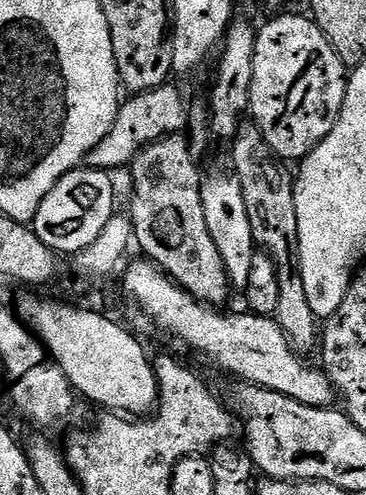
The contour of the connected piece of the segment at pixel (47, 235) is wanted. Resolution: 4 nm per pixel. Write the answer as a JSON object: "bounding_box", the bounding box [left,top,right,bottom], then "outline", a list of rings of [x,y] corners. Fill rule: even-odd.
{"bounding_box":[34,168,117,256],"outline":[[[77,168],[62,176],[62,180],[58,180],[46,200],[42,200],[36,213],[34,229],[38,240],[42,240],[42,244],[61,256],[75,256],[92,246],[117,209],[112,178],[109,171],[91,168]]]}

